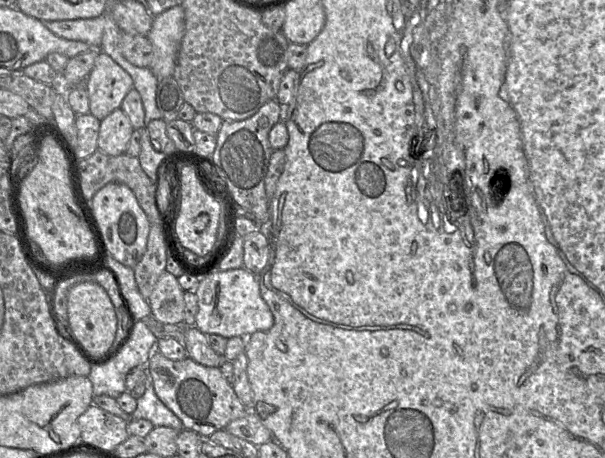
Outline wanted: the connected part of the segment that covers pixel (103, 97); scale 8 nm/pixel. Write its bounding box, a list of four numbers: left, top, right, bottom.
[84,52,134,121]

